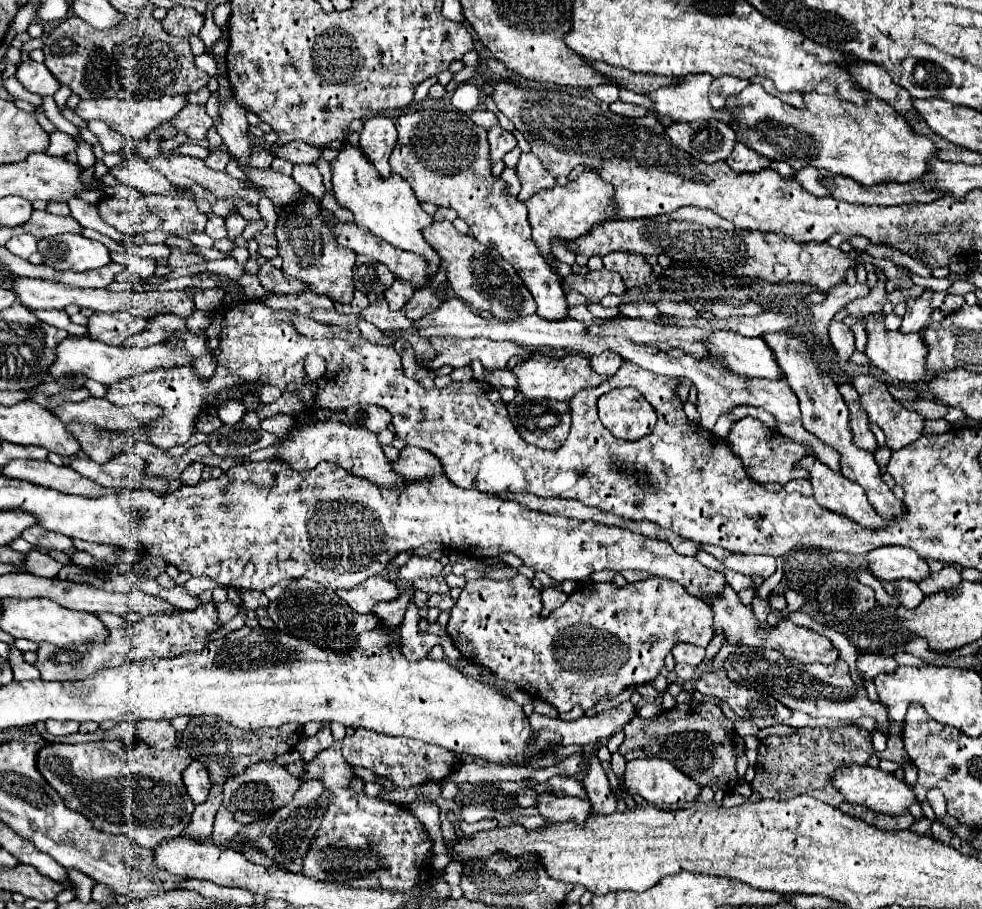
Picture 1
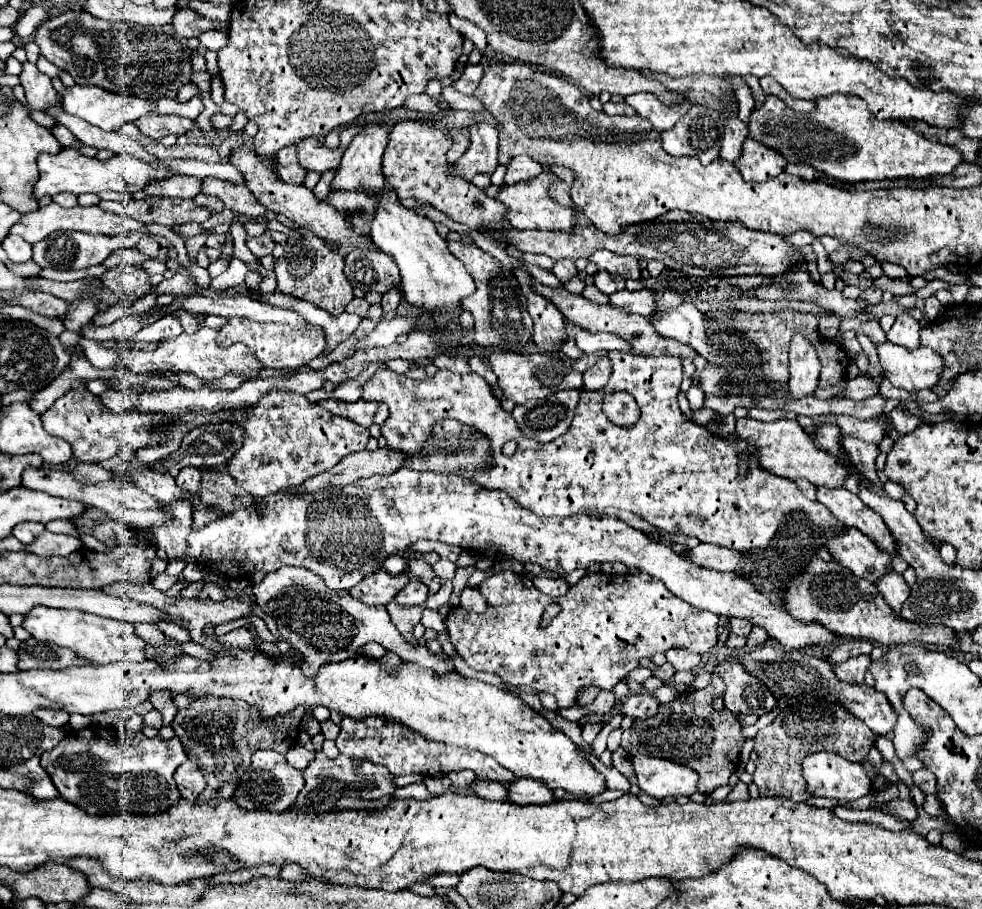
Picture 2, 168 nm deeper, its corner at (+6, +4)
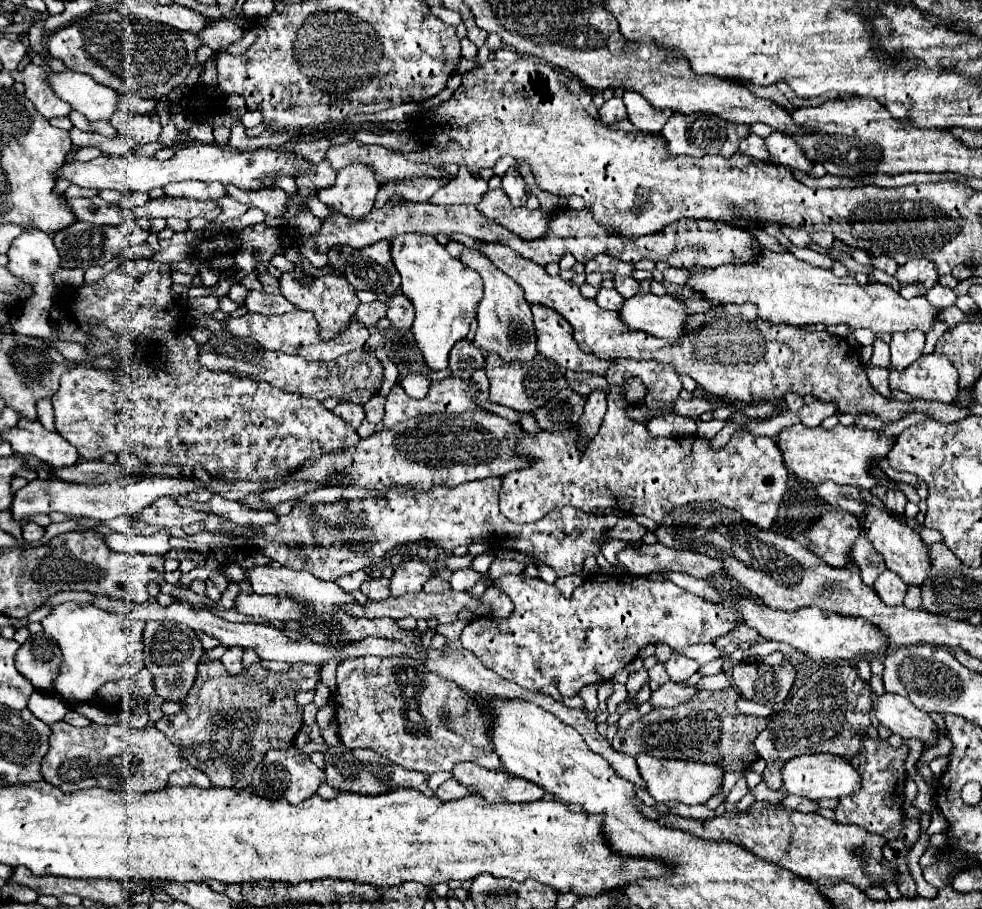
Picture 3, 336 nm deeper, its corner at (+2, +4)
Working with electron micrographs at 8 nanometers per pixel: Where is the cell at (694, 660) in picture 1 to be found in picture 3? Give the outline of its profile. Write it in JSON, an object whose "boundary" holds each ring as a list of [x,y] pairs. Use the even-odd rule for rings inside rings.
{"boundary":[[[671,654],[665,662],[665,670],[673,682],[687,682],[699,670],[699,664],[683,654]]]}

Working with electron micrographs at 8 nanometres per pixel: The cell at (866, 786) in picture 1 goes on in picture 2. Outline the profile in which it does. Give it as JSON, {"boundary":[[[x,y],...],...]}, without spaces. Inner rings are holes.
{"boundary":[[[831,752],[811,754],[803,762],[803,776],[815,796],[853,802],[871,794],[871,778],[857,762]]]}

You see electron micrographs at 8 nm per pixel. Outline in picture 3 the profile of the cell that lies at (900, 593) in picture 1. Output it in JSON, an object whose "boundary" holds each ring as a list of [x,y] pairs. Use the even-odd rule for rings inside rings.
{"boundary":[[[885,570],[875,580],[873,588],[875,588],[875,592],[879,594],[879,598],[887,606],[899,606],[899,604],[903,604],[903,598],[905,598],[905,592],[907,592],[907,586],[903,584],[903,580],[897,574],[889,572],[889,570]]]}

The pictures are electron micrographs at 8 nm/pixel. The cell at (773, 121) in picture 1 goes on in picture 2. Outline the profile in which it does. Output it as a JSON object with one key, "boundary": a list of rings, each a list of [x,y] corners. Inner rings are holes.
{"boundary":[[[833,94],[827,98],[817,98],[817,114],[795,114],[791,108],[783,104],[781,110],[775,108],[775,102],[781,102],[775,96],[767,96],[761,108],[751,112],[749,138],[765,144],[767,148],[779,152],[787,162],[793,164],[809,164],[815,170],[841,180],[841,182],[867,182],[867,180],[897,180],[897,178],[925,178],[925,176],[943,176],[953,172],[953,168],[963,160],[961,152],[953,146],[945,146],[939,142],[931,142],[925,136],[917,134],[913,128],[895,120],[879,120],[875,118],[863,100],[847,94]]]}

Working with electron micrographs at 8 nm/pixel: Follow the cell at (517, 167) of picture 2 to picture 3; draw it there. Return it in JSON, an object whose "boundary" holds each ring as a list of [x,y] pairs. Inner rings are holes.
{"boundary":[[[509,170],[505,174],[505,178],[501,178],[503,184],[503,192],[509,196],[509,200],[515,204],[515,206],[525,206],[525,200],[527,200],[527,194],[523,190],[523,176],[517,172],[517,170]]]}

